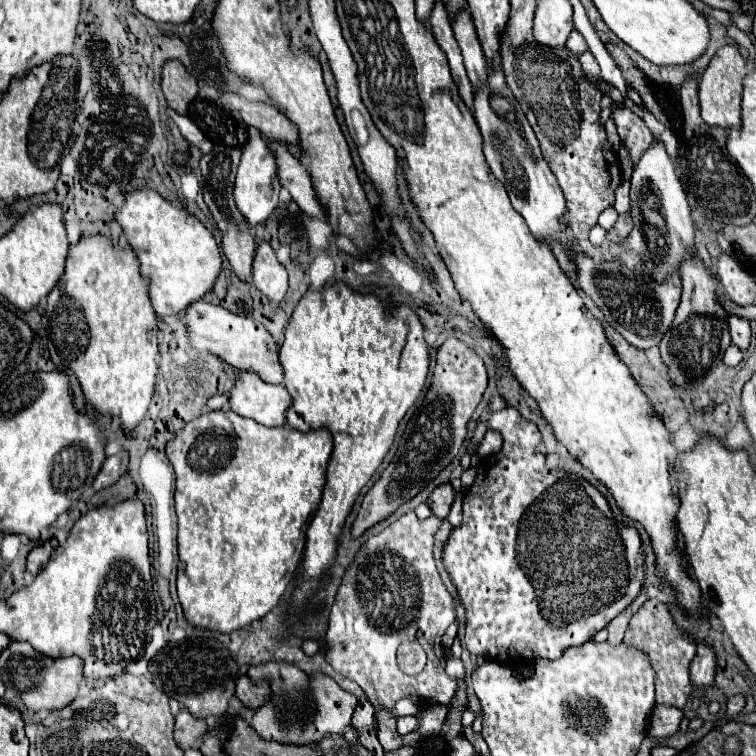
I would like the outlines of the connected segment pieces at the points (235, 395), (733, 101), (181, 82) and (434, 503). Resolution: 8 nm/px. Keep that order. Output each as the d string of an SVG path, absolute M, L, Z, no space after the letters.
M241 372L229 396L233 412L269 428L285 426L291 394L283 384L269 384L257 372Z
M723 46L715 52L715 56L711 58L711 62L699 82L701 114L709 126L721 126L721 128L739 128L741 126L741 90L743 90L741 82L743 82L745 74L747 74L747 66L745 66L745 60L739 54L737 46Z
M173 60L163 66L161 90L177 114L187 114L189 104L197 96L197 80L183 68L183 64Z
M447 482L447 484L443 484L443 486L439 486L439 488L433 490L433 494L429 496L427 504L429 504L429 508L433 510L435 516L447 518L447 514L451 510L451 504L453 504L453 498L455 498L453 486Z

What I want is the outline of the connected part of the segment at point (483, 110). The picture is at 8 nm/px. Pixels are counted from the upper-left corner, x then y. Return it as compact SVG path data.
M493 60L487 66L487 80L479 88L473 88L473 110L475 120L483 136L483 152L493 170L493 174L505 184L509 200L513 208L525 218L531 232L537 238L551 240L563 236L563 224L559 224L559 216L565 212L563 192L549 170L547 162L541 156L539 142L535 132L525 118L521 106L517 104L513 92L509 90L503 68L499 60Z

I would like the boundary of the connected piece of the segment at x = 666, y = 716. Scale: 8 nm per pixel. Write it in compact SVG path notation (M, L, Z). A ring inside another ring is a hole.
M655 706L649 716L649 736L663 738L671 736L679 730L683 718L683 710L675 706Z

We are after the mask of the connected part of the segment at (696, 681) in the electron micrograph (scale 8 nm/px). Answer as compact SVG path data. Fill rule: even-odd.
M707 644L697 646L697 654L691 662L691 682L697 688L709 688L715 680L717 672L717 660L715 660L715 650Z

